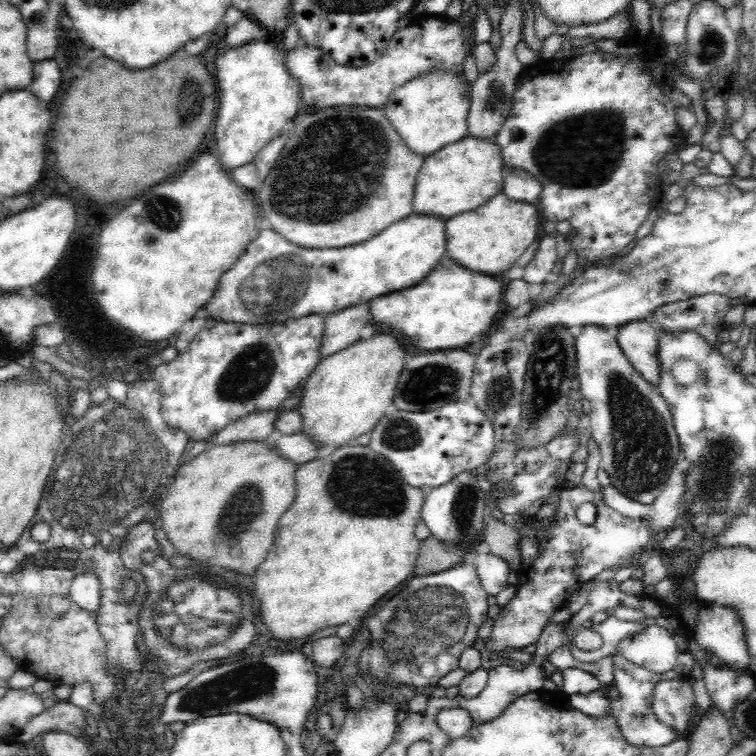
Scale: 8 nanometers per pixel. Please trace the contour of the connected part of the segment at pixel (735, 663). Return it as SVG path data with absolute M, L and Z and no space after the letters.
M718 603L711 605L700 604L697 612L696 628L694 638L702 648L715 653L715 663L738 669L739 671L752 671L752 659L749 657L749 648L746 640L746 629L738 615L738 609Z

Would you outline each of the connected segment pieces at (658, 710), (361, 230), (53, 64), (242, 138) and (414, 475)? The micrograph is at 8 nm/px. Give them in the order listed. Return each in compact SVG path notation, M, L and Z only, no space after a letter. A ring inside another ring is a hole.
M664 680L654 688L652 710L675 736L682 736L690 728L695 700L690 680Z
M357 105L340 106L340 108L322 108L322 110L316 111L312 116L306 116L296 124L296 130L294 130L294 136L288 140L280 160L276 162L272 174L268 176L268 180L264 182L264 190L260 192L260 200L262 200L262 210L264 210L264 216L268 218L268 222L274 226L274 231L281 234L287 241L292 244L304 247L304 248L340 248L340 246L348 246L348 244L358 244L358 242L364 242L372 238L375 234L382 232L387 226L406 218L408 214L414 212L414 193L416 187L416 180L419 176L420 169L422 168L424 159L426 156L420 155L408 148L408 145L402 139L402 136L398 134L398 131L394 128L385 116L385 112L382 108L360 108ZM364 166L370 166L374 170L374 174L368 170L364 172L362 168Z
M40 60L36 62L34 70L34 82L32 82L32 92L38 96L38 100L48 106L50 100L54 100L54 96L58 94L60 88L60 66L56 60Z
M247 14L234 25L227 26L224 40L228 45L228 52L217 56L216 70L218 70L218 88L220 88L220 108L216 118L216 142L218 152L224 168L240 168L250 164L258 156L258 152L272 142L276 136L282 134L286 122L290 122L298 112L301 99L301 88L298 81L288 73L285 56L279 48L262 42L264 28Z
M468 398L466 402L448 402L442 408L436 408L428 412L422 410L408 412L400 410L392 403L385 415L375 424L371 434L370 448L374 452L388 458L392 465L400 471L404 481L410 486L424 490L427 495L431 489L444 486L462 472L469 472L472 468L478 468L486 462L494 448L494 433L491 422L484 416L475 404Z

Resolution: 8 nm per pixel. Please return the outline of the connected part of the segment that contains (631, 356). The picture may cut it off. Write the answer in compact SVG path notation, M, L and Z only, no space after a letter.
M650 319L634 320L620 326L614 334L618 346L632 366L646 381L657 386L659 379L657 351L657 328Z

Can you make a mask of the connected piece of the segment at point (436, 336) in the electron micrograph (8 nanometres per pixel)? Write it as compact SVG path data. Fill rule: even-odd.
M446 254L416 286L372 299L372 323L402 332L417 348L458 348L492 327L500 314L505 282L504 277L474 272Z

